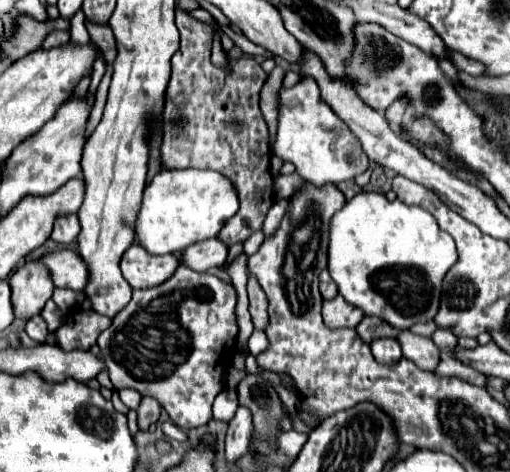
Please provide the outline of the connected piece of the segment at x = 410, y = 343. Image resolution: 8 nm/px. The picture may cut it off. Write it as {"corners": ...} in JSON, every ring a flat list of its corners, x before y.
{"corners":[[405,330,397,340,401,342,403,356,413,360,421,370,435,370,437,368,439,348,435,346,435,342,431,338,417,336,417,334]]}

